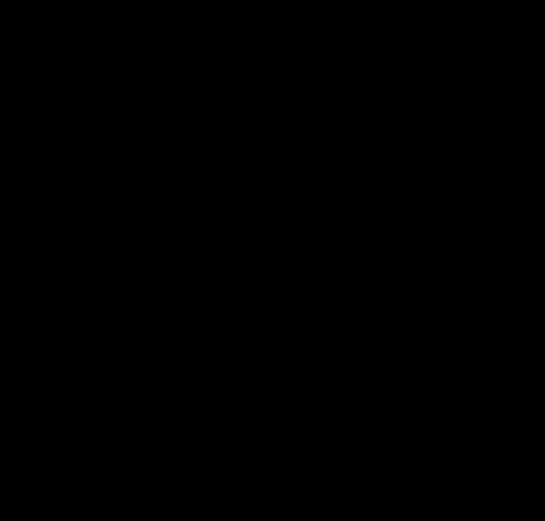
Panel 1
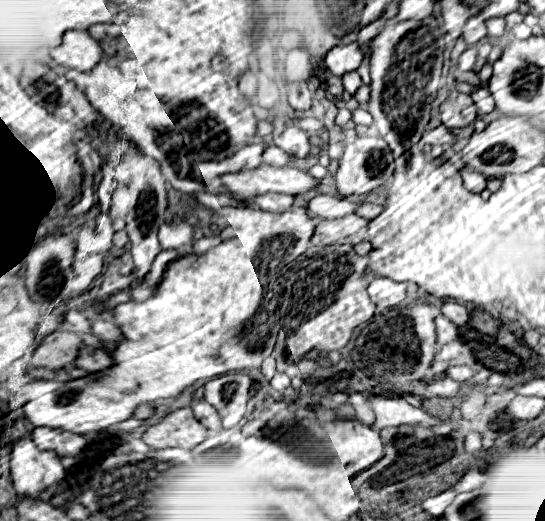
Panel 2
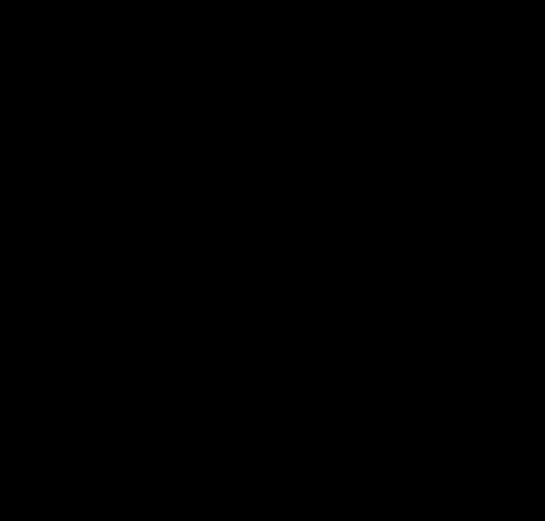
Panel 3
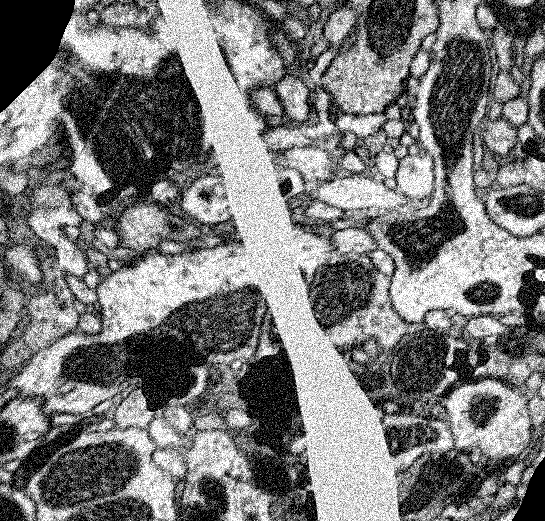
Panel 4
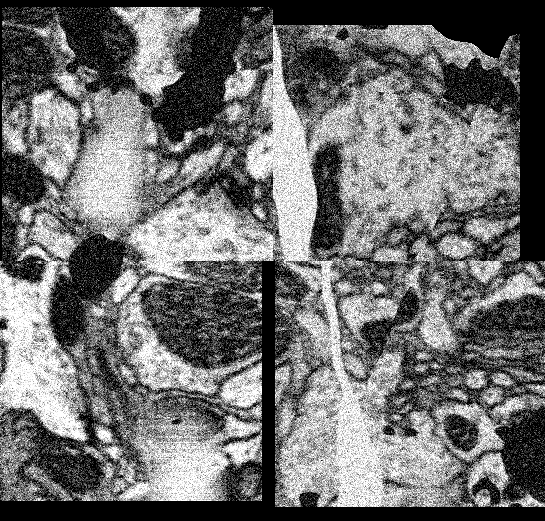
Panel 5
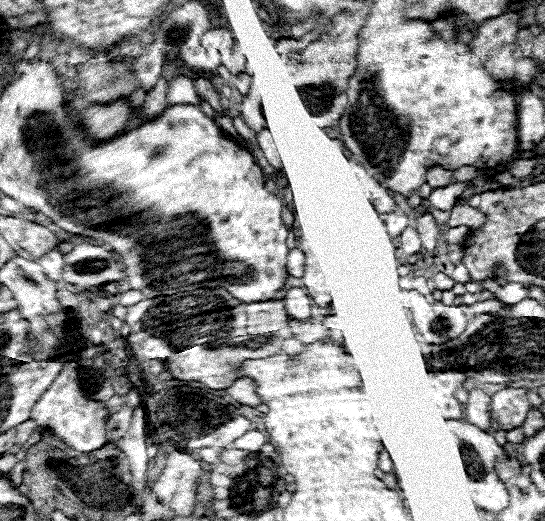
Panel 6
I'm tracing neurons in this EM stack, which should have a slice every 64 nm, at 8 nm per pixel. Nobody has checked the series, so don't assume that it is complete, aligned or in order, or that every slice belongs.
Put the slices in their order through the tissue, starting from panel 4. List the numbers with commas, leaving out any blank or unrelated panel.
4, 6, 2, 5

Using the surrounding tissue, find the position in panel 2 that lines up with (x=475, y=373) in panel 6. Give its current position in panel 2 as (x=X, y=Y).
(x=420, y=133)

